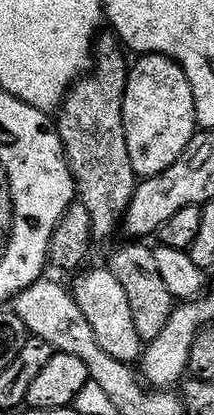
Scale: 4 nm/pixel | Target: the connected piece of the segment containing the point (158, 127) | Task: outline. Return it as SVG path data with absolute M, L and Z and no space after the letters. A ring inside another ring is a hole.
M145 54L131 63L124 93L124 131L130 164L137 179L153 178L187 150L190 140L198 132L194 92L186 72L172 58L164 54Z

